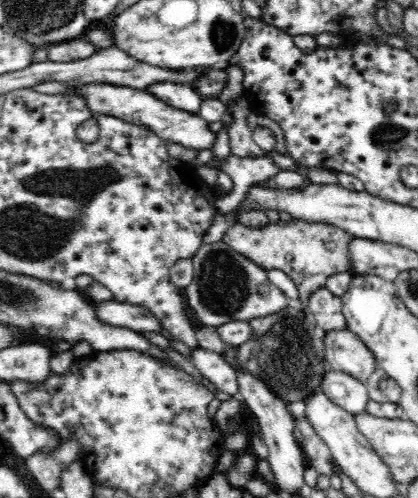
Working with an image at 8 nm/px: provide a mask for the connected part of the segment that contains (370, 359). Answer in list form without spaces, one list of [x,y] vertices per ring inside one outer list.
[[[350,329],[329,330],[323,342],[323,361],[327,367],[340,368],[363,382],[376,370],[376,359],[372,351]]]

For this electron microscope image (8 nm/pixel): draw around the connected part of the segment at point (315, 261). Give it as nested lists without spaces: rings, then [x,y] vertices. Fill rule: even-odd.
[[[292,218],[284,223],[268,223],[262,228],[248,228],[240,222],[232,224],[223,236],[223,241],[234,251],[266,270],[278,269],[292,277],[299,292],[303,311],[309,314],[310,294],[324,288],[326,280],[333,274],[352,269],[349,256],[349,242],[354,238],[349,232],[332,224],[306,222]]]

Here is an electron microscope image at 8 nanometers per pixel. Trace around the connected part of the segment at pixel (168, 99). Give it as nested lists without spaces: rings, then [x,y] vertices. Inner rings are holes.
[[[156,82],[156,84],[148,86],[146,90],[174,108],[185,110],[194,115],[200,113],[202,97],[191,86],[173,82]]]

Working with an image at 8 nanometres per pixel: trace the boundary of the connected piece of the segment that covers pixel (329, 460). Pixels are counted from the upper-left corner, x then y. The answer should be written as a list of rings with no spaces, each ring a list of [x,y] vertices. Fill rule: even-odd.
[[[293,416],[293,418],[296,428],[303,435],[303,441],[300,444],[308,465],[314,468],[319,476],[324,475],[328,478],[335,476],[332,453],[329,451],[328,445],[318,436],[306,417],[297,418]]]

